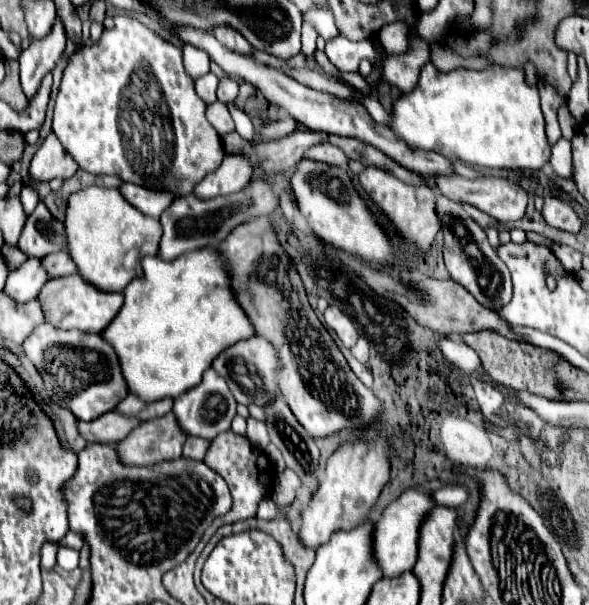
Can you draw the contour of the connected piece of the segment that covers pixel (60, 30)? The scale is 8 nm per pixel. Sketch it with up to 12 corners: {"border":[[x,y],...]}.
{"border":[[57,16],[49,36],[19,56],[21,86],[33,98],[41,78],[65,50]]}

